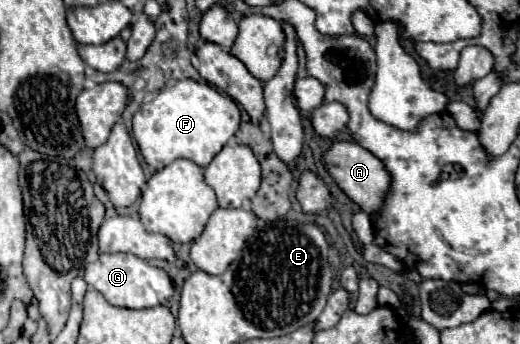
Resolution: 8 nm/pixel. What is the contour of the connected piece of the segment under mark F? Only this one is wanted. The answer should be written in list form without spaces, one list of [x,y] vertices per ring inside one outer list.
[[[179,80],[169,88],[161,88],[151,102],[145,102],[139,108],[133,116],[133,138],[143,160],[155,170],[163,170],[177,158],[187,158],[197,166],[207,166],[237,132],[239,122],[239,108],[227,94],[211,84]]]

